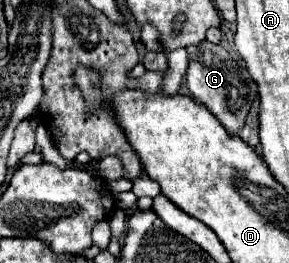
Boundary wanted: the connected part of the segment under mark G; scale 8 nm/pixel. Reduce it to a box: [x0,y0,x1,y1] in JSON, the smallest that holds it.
[185,42,257,134]

